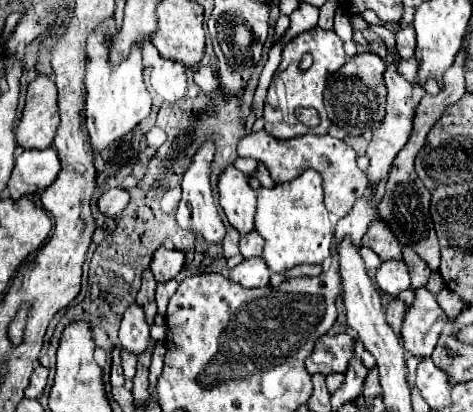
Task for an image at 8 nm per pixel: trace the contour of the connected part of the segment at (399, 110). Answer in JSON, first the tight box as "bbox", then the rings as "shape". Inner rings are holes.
{"bbox":[368,60,416,190],"shape":[[[392,60],[392,64],[386,68],[384,72],[384,82],[388,88],[388,102],[386,102],[386,118],[382,120],[382,126],[378,130],[372,132],[372,140],[368,144],[368,158],[370,158],[370,168],[368,168],[368,178],[370,178],[370,190],[376,190],[378,182],[388,174],[392,160],[396,158],[396,154],[404,148],[404,144],[408,142],[408,136],[412,132],[412,112],[416,108],[414,100],[412,100],[412,84],[408,84],[400,74],[398,74],[398,60]]]}

